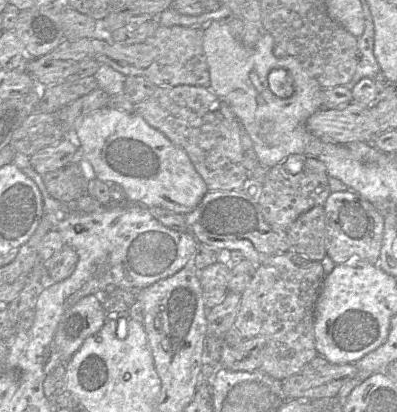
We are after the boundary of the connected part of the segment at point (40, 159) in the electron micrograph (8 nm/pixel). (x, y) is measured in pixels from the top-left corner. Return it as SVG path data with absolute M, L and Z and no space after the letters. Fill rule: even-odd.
M65 137L59 143L31 155L29 162L37 173L44 175L64 168L74 161L79 162L79 157L78 146Z

